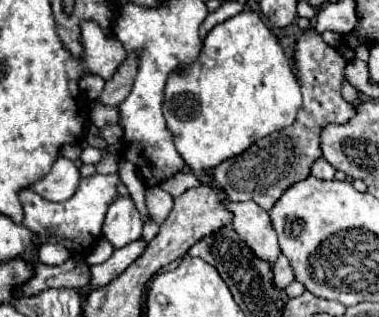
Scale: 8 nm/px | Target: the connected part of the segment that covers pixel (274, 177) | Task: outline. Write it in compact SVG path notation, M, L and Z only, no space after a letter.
M314 28L306 30L300 36L294 52L294 66L304 96L304 102L296 114L296 122L288 128L282 128L280 132L260 138L246 152L224 160L212 172L214 180L226 192L228 200L252 200L264 210L272 208L272 204L280 198L284 188L310 176L312 160L322 156L320 130L330 122L344 124L354 116L352 104L348 104L340 96L346 58L340 56L332 46L322 42Z

